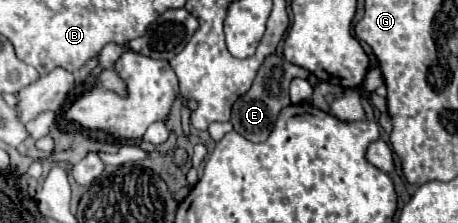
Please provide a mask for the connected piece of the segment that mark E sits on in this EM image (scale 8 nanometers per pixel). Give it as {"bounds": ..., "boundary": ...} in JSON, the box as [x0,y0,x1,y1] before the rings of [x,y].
{"bounds":[231,55,307,143],"boundary":[[[271,55],[267,57],[267,61],[261,65],[251,89],[237,99],[237,103],[233,105],[233,111],[231,111],[231,123],[233,123],[233,129],[243,135],[245,139],[253,141],[253,143],[261,143],[269,137],[269,133],[273,131],[275,127],[275,121],[281,113],[281,109],[285,109],[287,105],[291,105],[291,99],[289,99],[289,83],[293,77],[307,77],[307,71],[303,67],[297,67],[277,55]]]}

